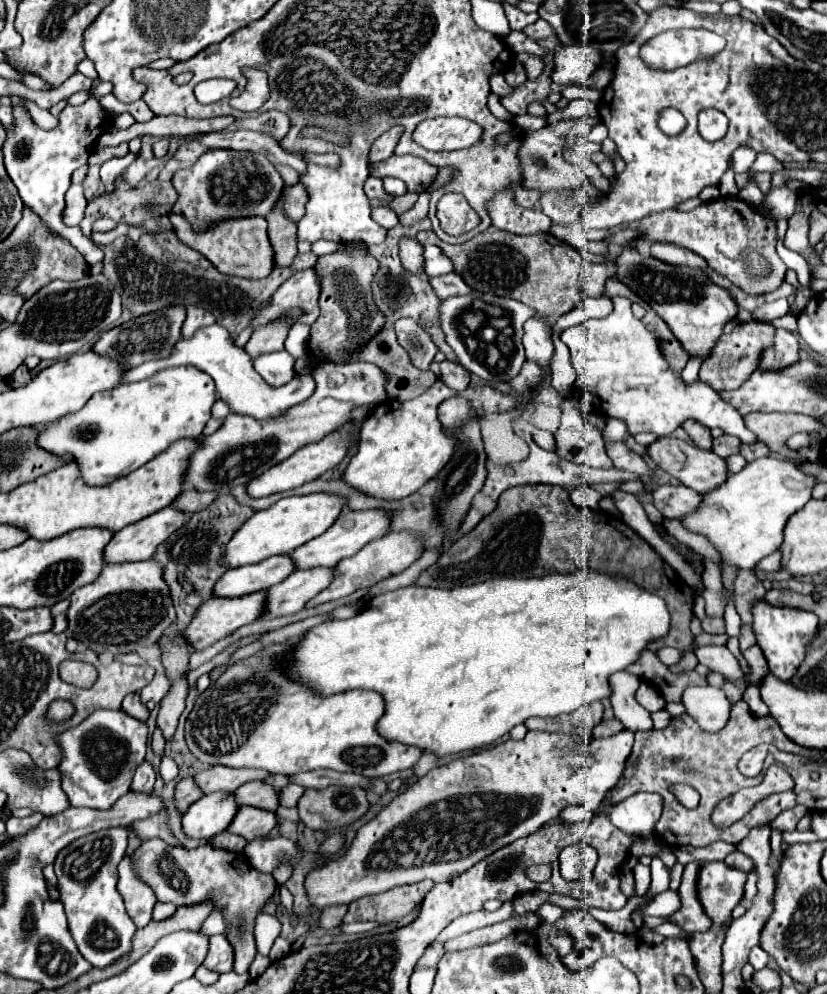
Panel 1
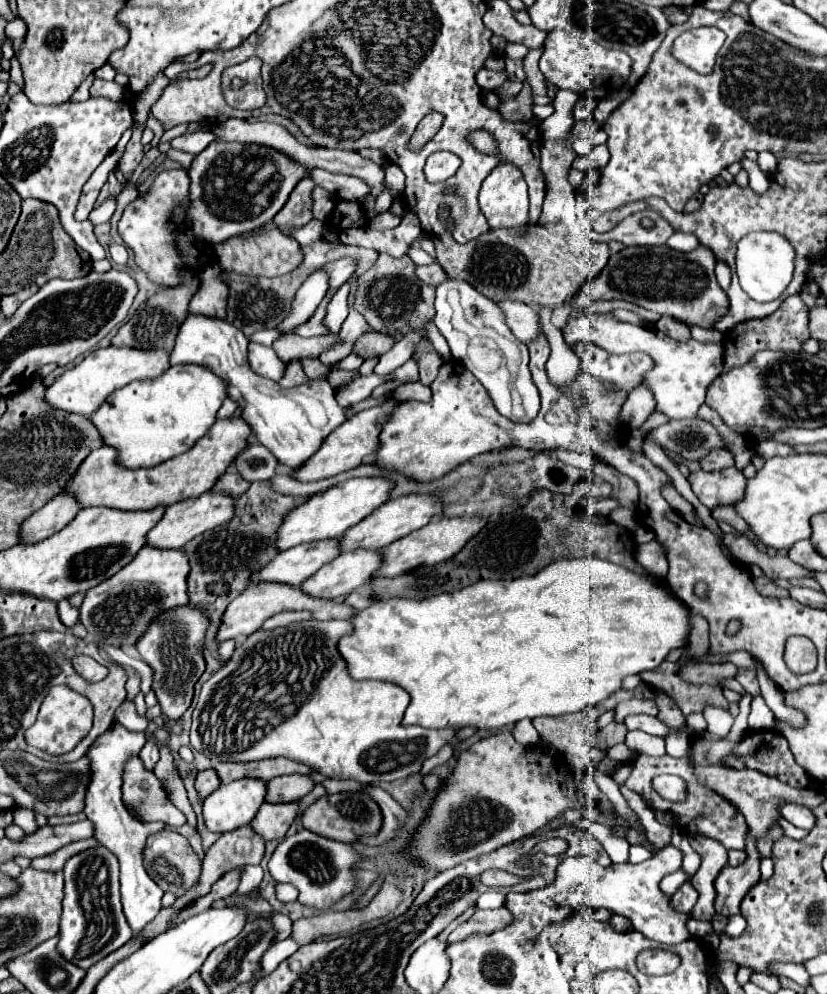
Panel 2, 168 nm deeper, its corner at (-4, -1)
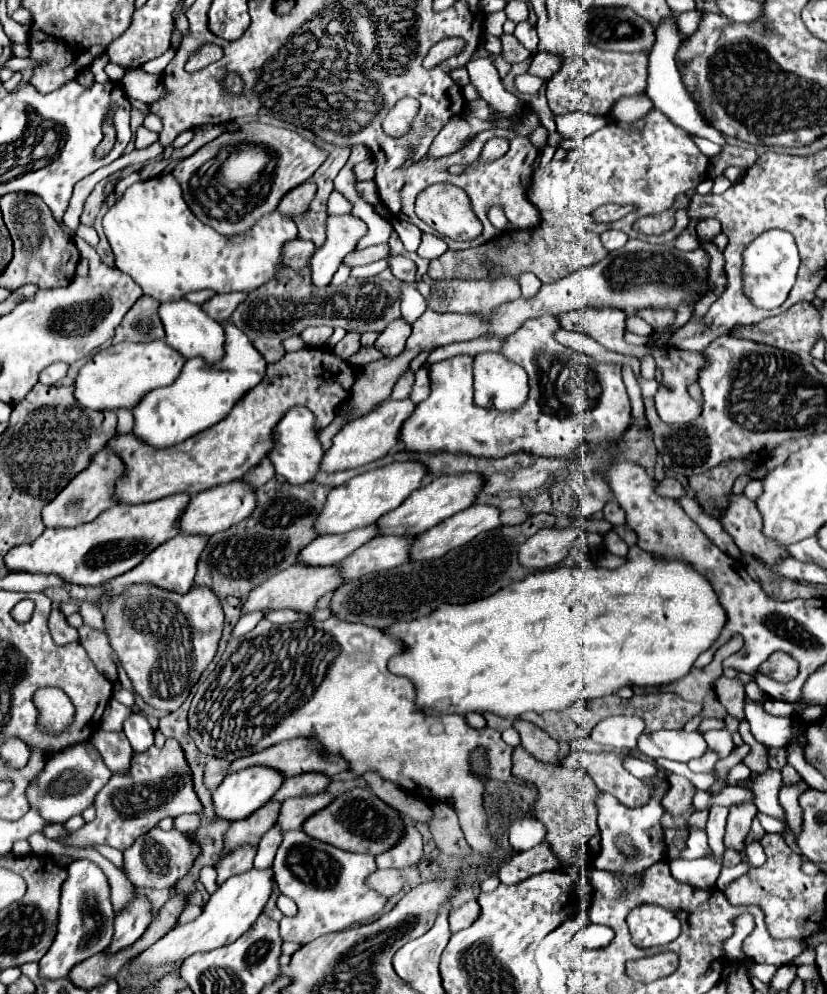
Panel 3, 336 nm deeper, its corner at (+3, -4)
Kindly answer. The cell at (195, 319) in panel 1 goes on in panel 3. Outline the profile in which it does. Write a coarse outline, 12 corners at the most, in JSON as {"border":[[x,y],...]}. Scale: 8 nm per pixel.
{"border":[[245,292],[217,294],[201,308],[217,322],[229,320]]}

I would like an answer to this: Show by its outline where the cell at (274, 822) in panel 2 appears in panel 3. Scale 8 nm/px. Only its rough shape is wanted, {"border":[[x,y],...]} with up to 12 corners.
{"border":[[335,796],[289,798],[281,806],[281,830],[297,830]]}

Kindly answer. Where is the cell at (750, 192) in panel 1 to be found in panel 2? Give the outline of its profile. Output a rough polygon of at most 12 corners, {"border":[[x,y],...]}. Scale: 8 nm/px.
{"border":[[760,153],[758,165],[770,177],[778,167],[778,157]]}

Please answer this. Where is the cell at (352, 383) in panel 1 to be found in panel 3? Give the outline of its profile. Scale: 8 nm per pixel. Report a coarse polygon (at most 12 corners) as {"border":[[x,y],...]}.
{"border":[[399,316],[374,346],[385,356],[403,352],[411,326]]}

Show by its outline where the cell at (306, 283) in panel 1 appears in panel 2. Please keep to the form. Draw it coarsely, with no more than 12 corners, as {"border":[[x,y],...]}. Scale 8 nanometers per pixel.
{"border":[[352,259],[318,267],[328,275],[328,289],[342,287],[354,273]]}

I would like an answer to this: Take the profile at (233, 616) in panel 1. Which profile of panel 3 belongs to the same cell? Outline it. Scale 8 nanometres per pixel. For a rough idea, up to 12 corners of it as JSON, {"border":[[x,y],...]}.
{"border":[[295,564],[249,594],[253,610],[301,610],[343,584],[337,566]]}

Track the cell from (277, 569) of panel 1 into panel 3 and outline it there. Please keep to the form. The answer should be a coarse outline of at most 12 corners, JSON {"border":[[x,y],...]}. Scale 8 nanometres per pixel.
{"border":[[377,524],[323,534],[299,562],[339,564],[379,536]]}

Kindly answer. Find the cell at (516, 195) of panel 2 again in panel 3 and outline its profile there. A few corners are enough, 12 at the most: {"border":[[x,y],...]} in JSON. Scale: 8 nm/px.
{"border":[[491,208],[491,224],[499,230],[505,230],[509,220],[501,208]]}

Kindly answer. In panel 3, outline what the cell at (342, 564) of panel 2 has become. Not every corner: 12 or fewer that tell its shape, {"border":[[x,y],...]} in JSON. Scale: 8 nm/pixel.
{"border":[[379,536],[339,564],[343,580],[409,560],[415,536]]}

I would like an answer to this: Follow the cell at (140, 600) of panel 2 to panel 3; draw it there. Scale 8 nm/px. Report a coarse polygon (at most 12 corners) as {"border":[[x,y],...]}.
{"border":[[175,536],[141,566],[113,578],[107,598],[131,582],[185,594],[209,536]]}

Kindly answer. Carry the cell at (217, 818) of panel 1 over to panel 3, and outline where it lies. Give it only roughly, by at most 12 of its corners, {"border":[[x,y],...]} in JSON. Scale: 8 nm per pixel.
{"border":[[269,766],[227,774],[213,792],[215,812],[243,820],[281,788]]}

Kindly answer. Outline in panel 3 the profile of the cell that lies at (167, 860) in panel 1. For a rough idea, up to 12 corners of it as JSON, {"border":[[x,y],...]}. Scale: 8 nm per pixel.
{"border":[[153,828],[125,850],[135,886],[171,888],[201,856],[195,834]]}

